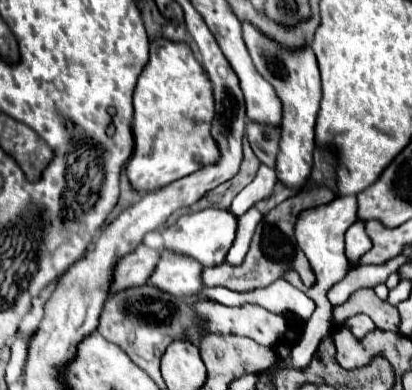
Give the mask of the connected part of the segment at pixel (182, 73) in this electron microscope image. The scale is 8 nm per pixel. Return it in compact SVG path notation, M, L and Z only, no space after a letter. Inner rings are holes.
M156 39L150 45L150 59L138 77L138 85L134 91L134 141L136 153L130 159L126 171L128 179L136 189L158 189L164 187L192 171L214 165L218 161L218 145L214 145L214 137L210 137L210 123L214 119L214 87L206 73L206 69L196 59L192 47L188 43L178 43L170 39Z

